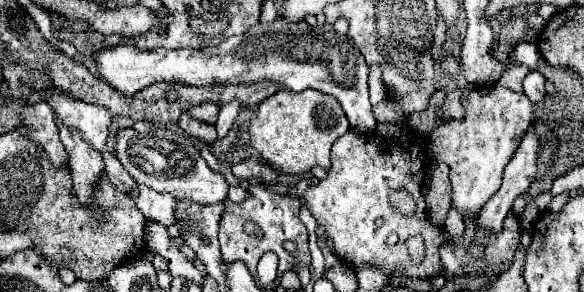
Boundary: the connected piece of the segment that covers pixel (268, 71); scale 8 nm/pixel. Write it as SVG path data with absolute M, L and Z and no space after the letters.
M278 17L272 23L256 23L244 35L224 39L218 47L204 49L136 49L132 43L118 43L96 53L96 63L106 81L124 95L134 95L154 83L182 83L192 87L208 85L256 85L264 81L280 83L290 93L318 89L336 97L350 121L350 127L360 133L370 133L376 127L368 101L368 65L348 35L338 35L334 29L310 27L308 23L288 23Z

